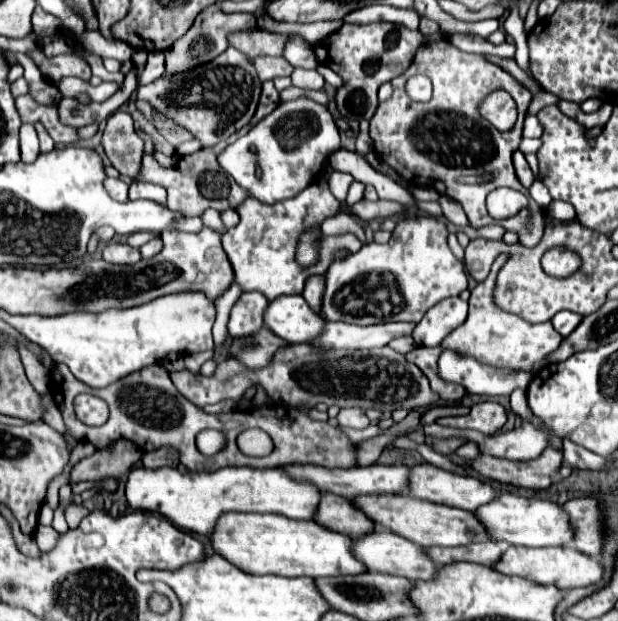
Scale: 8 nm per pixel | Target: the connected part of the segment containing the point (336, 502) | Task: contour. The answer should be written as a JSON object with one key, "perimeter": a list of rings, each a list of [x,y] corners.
{"perimeter":[[[335,493],[321,495],[313,521],[351,539],[373,531],[373,523],[349,499],[343,499]]]}

